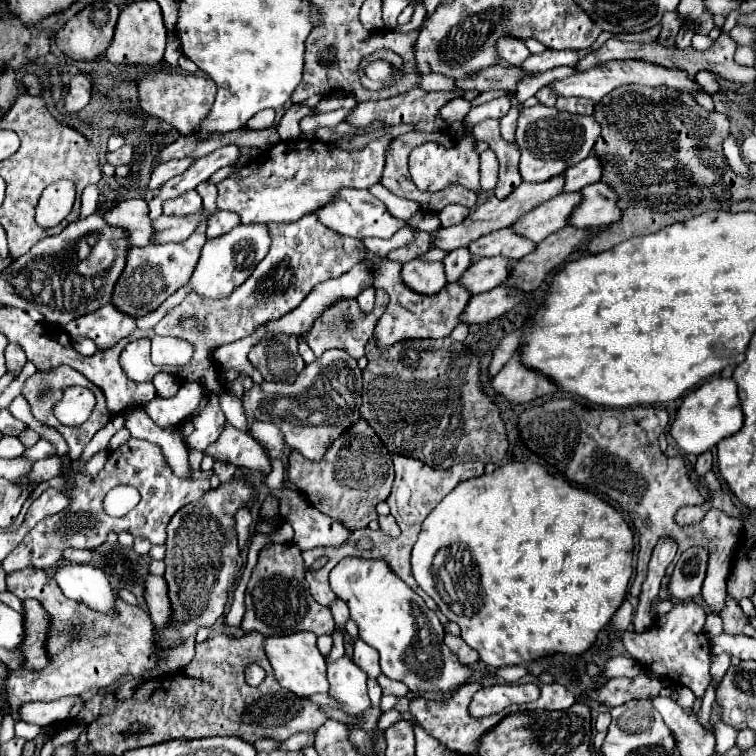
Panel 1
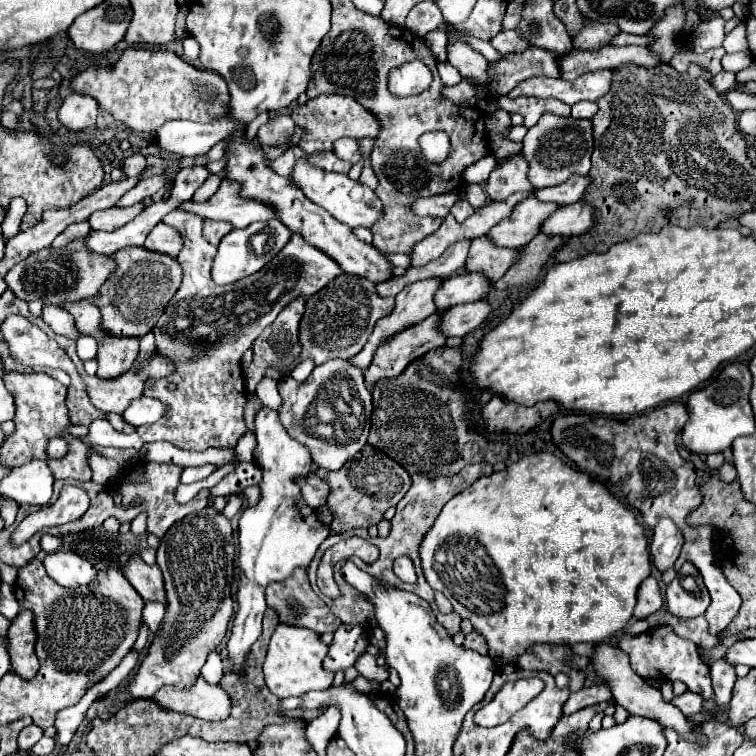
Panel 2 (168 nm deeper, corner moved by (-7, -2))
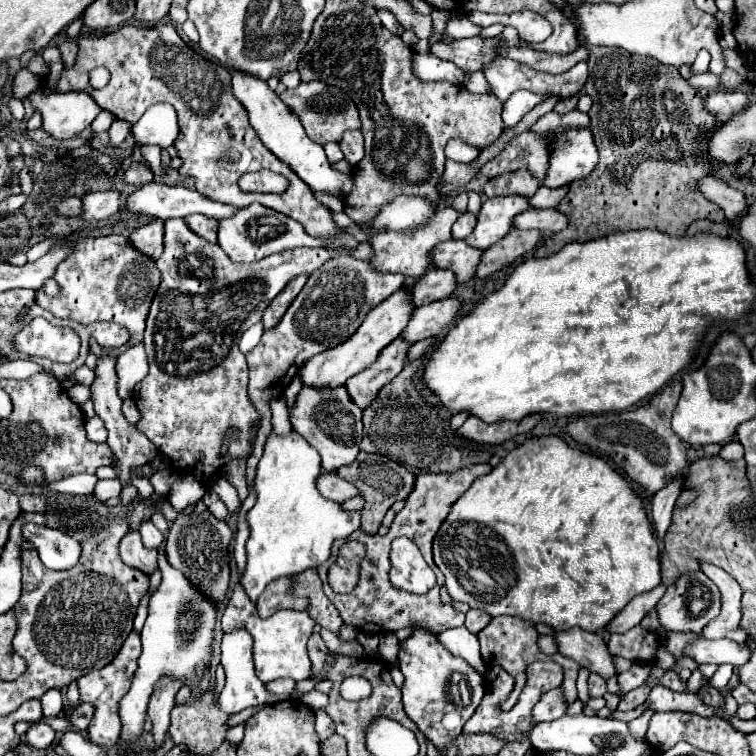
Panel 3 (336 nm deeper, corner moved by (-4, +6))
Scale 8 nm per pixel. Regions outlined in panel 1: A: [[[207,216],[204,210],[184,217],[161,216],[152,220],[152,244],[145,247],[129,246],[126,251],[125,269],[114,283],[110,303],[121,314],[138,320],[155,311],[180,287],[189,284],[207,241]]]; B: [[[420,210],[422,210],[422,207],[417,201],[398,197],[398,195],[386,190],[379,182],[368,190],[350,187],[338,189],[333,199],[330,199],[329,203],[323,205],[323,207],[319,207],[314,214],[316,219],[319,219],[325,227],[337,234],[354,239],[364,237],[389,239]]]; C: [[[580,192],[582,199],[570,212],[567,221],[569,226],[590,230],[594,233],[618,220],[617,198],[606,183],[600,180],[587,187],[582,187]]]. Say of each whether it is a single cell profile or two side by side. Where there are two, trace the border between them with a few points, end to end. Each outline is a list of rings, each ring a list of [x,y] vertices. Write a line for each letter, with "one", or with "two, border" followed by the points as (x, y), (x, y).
A: two, border (206, 218), (181, 242), (152, 244)
B: two, border (367, 190), (394, 216), (405, 222)
C: one

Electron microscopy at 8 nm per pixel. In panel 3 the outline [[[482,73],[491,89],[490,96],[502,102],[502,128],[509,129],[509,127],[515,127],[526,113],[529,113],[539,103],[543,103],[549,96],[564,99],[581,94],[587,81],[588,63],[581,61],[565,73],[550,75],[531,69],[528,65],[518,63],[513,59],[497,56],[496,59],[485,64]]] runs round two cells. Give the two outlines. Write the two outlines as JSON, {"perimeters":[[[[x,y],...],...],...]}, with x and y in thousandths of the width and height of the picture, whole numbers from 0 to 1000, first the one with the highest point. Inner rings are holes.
{"perimeters":[[[[657,74],[656,78],[642,85],[638,97],[642,99],[642,104],[644,104],[647,118],[649,118],[648,127],[653,127],[653,130],[660,131],[663,135],[671,134],[679,122],[688,119],[722,124],[725,128],[738,127],[746,131],[770,123],[770,118],[772,118],[776,107],[778,83],[776,81],[769,81],[761,85],[753,94],[747,94],[747,97],[728,99],[726,97],[717,97],[716,94],[702,91],[698,86],[685,83],[685,81],[679,78]]],[[[688,119],[679,122],[671,134],[664,135],[664,169],[681,168],[696,149],[725,131],[722,124]]]]}

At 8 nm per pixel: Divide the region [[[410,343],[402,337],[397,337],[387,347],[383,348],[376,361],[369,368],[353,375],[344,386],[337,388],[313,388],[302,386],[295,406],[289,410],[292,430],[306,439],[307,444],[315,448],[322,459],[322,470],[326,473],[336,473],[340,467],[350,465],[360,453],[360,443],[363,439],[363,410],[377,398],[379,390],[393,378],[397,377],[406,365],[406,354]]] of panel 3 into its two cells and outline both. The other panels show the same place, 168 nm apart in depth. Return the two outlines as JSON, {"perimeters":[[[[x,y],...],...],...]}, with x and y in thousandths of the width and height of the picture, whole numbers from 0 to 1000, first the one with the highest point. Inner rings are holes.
{"perimeters":[[[[525,446],[505,462],[497,478],[488,483],[488,487],[467,496],[455,507],[468,536],[478,542],[485,541],[489,532],[499,526],[501,516],[530,493],[537,483],[541,458],[542,454],[538,454],[532,446]]],[[[399,511],[390,537],[382,542],[386,569],[405,581],[406,587],[417,593],[426,607],[426,622],[444,626],[450,618],[463,615],[476,599],[480,581],[480,542],[468,536],[455,511],[446,513],[414,513]]]]}

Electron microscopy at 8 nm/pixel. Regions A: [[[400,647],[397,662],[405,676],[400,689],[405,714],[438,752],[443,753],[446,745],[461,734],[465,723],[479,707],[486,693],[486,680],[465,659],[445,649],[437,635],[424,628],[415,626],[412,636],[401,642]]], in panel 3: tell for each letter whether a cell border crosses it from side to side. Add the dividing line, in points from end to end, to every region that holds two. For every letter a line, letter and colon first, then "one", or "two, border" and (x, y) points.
A: one

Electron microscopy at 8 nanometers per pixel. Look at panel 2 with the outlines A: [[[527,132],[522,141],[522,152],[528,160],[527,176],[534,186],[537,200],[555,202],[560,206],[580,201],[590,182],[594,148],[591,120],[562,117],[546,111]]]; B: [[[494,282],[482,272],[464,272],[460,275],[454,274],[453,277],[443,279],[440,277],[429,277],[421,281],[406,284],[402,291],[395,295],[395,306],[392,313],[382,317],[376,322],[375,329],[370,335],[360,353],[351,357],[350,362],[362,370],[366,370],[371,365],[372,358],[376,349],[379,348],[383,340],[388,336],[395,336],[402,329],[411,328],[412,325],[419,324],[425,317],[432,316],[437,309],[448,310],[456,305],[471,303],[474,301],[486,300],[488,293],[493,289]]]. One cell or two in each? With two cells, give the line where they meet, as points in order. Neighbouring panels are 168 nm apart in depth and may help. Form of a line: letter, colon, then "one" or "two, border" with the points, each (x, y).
A: two, border (588, 176), (575, 173), (555, 185), (535, 190)
B: two, border (443, 279), (432, 297), (437, 308)

